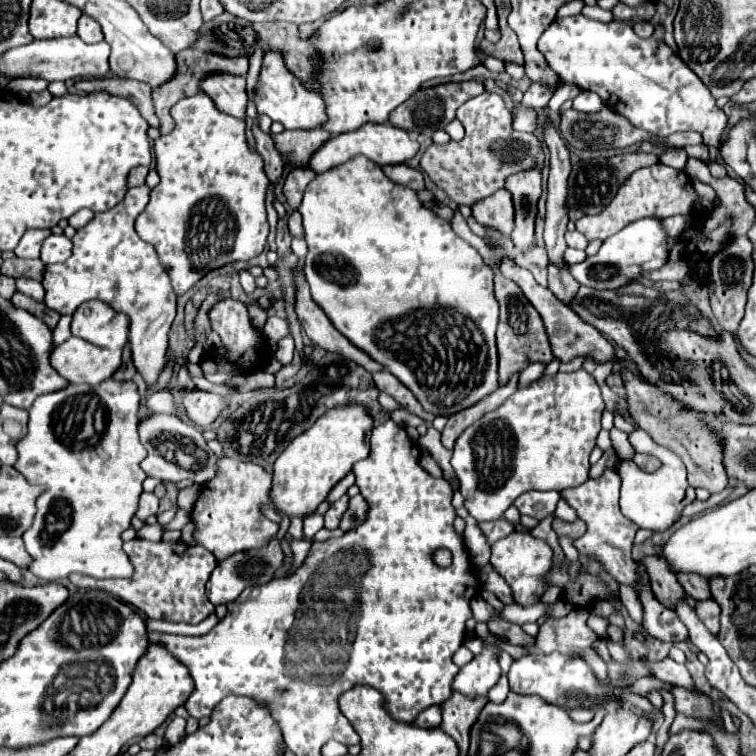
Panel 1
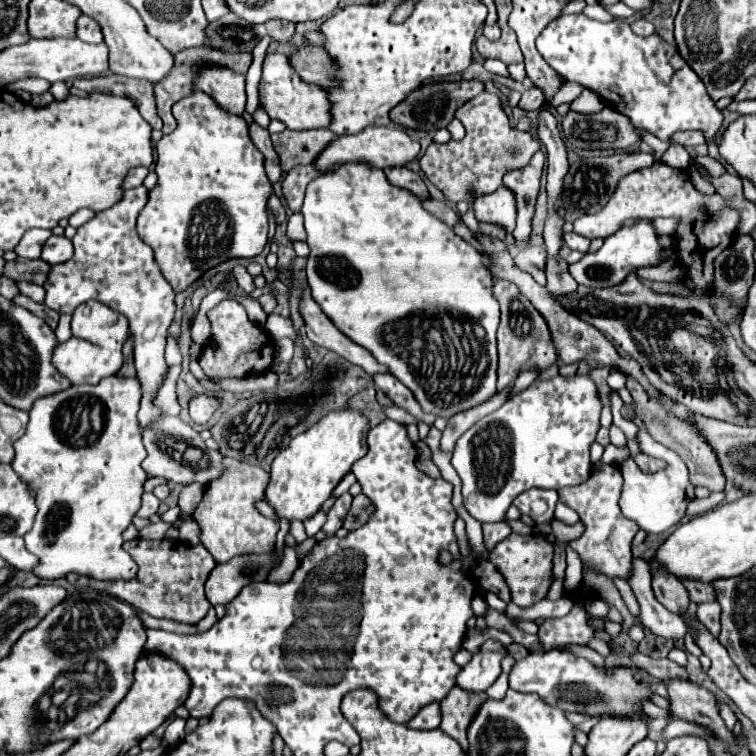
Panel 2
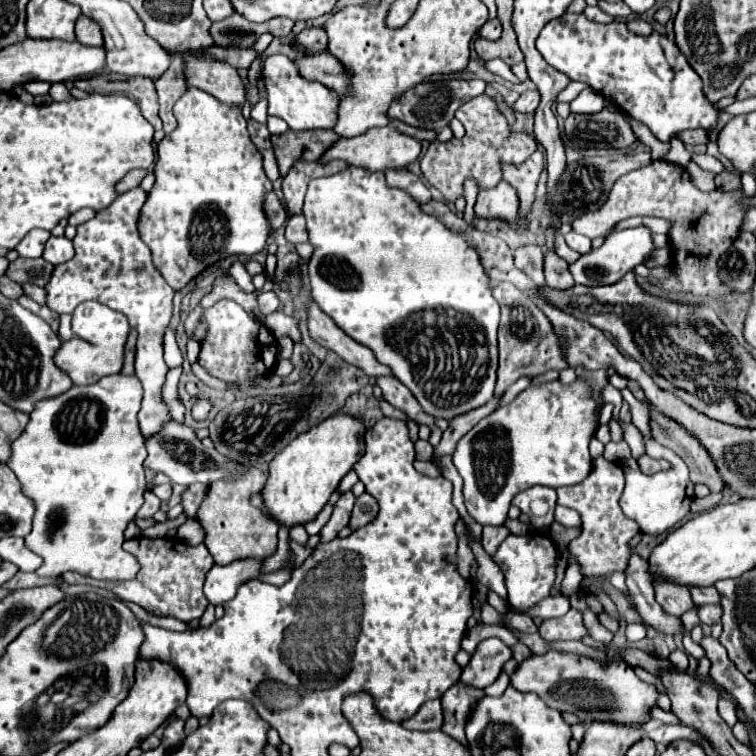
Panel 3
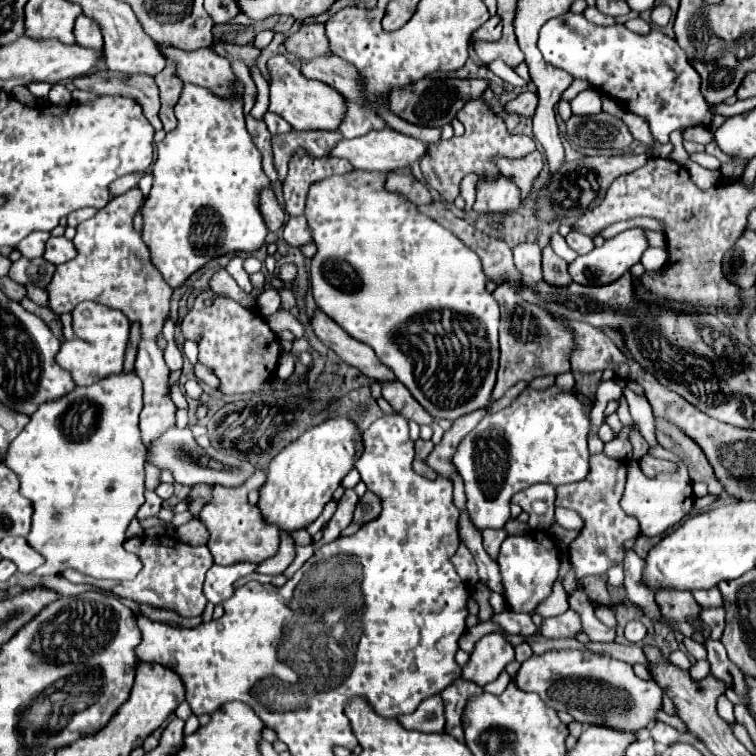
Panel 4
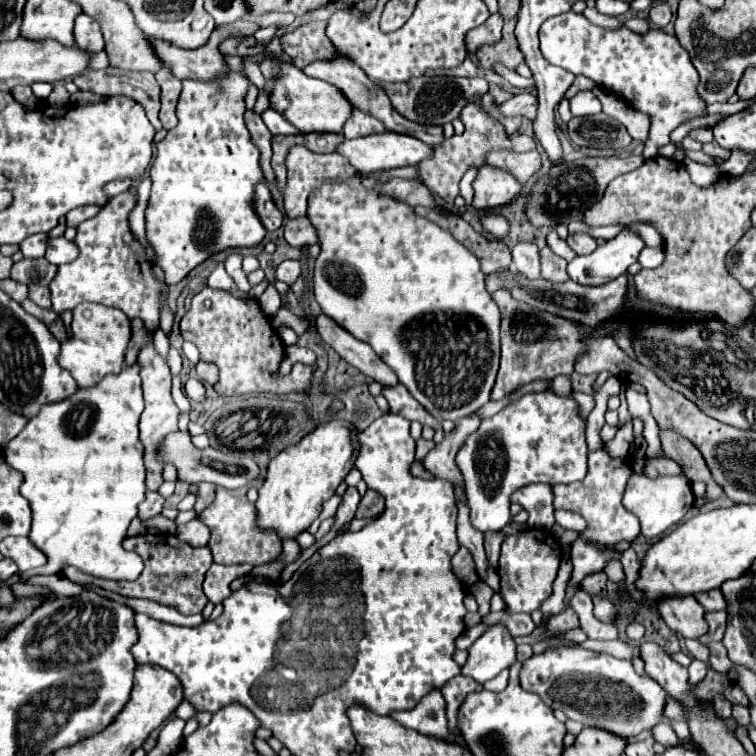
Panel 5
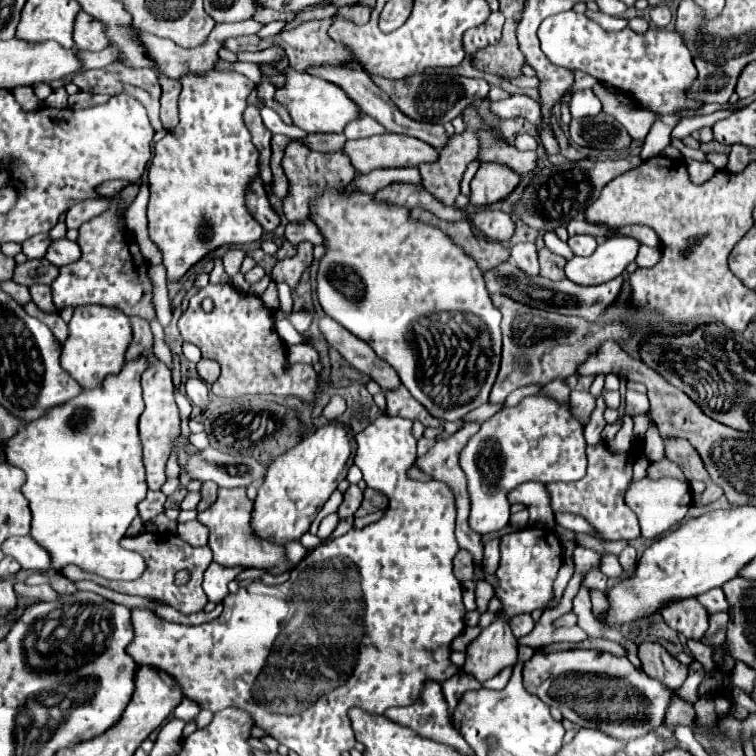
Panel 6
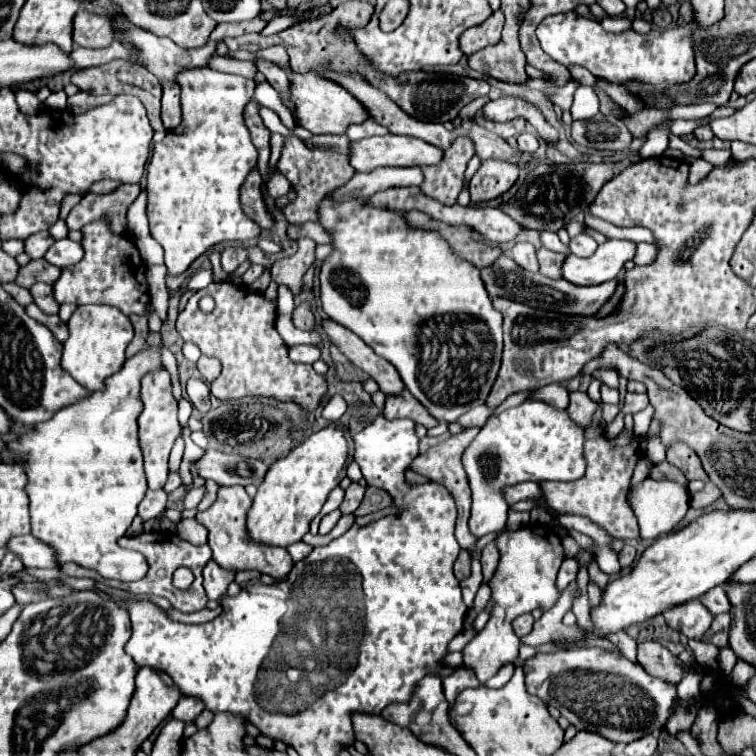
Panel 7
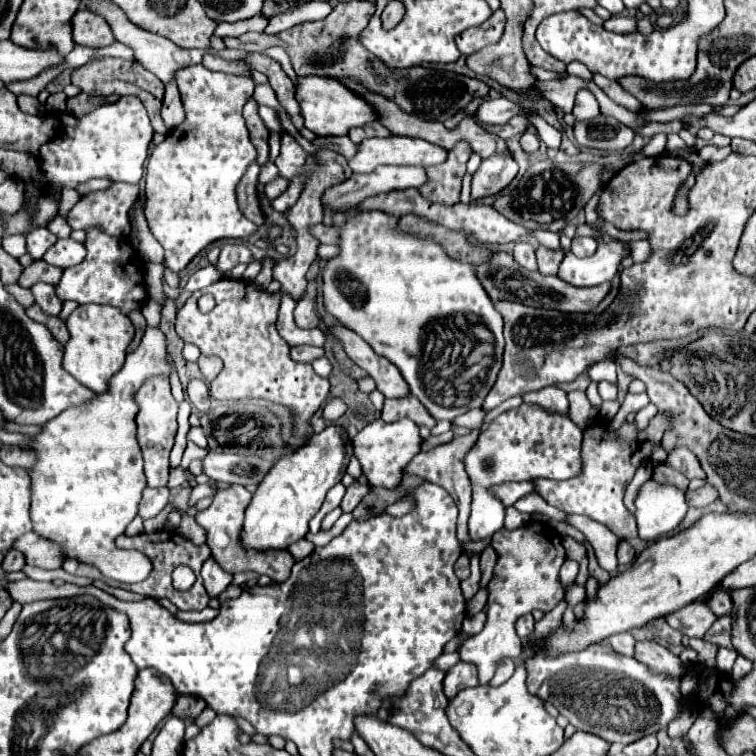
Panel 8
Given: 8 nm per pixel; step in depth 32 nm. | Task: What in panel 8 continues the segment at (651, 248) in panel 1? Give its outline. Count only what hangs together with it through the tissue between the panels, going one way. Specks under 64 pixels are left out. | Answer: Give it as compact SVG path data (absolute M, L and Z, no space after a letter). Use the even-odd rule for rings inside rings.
M620 242L598 246L596 254L590 258L578 258L572 252L566 252L556 276L576 288L598 286L610 282L618 274L624 256L628 256L628 248Z

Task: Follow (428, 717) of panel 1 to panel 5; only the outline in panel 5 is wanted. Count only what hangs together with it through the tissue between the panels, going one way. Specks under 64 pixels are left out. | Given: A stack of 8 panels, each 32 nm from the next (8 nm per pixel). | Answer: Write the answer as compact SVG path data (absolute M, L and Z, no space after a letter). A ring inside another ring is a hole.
M432 688L414 708L410 710L394 710L390 712L390 718L400 722L402 726L408 726L424 736L434 736L438 740L452 740L454 744L466 748L464 738L454 734L448 728L448 718L446 718L446 702L444 696L440 694L438 688Z

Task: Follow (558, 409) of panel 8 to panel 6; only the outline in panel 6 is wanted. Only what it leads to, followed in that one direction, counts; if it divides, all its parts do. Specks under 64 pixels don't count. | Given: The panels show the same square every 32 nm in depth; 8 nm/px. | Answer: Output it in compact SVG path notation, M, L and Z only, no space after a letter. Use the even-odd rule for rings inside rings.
M554 380L552 384L546 384L544 388L542 388L542 394L544 396L548 396L548 398L552 398L552 400L556 400L558 404L566 404L568 402L568 396L570 396L570 388L568 388L568 384L566 382L562 382L562 380Z

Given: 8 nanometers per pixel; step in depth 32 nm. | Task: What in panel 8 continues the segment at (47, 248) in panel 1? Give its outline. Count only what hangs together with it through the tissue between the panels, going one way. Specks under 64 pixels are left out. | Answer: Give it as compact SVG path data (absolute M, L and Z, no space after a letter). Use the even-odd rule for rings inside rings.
M62 238L52 248L48 248L42 260L64 270L64 268L80 264L84 256L86 256L86 246L82 242L76 242L74 238Z

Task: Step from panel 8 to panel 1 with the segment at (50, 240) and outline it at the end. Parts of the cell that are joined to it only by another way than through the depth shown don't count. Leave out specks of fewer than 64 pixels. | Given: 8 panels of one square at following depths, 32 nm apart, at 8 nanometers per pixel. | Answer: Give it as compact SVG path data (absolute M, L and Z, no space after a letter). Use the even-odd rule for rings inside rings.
M28 230L20 244L14 248L14 254L18 258L40 258L40 248L42 248L42 242L50 236L52 232L50 230Z

